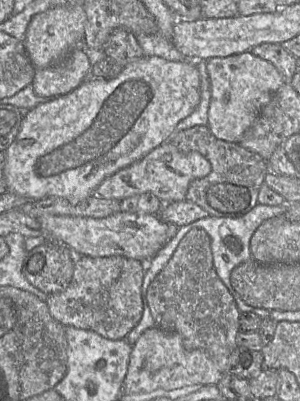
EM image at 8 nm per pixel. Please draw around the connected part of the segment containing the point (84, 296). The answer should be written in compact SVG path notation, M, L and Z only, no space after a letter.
M76 256L67 288L46 299L51 316L64 326L91 330L111 340L124 340L142 317L141 287L146 264L124 256Z

